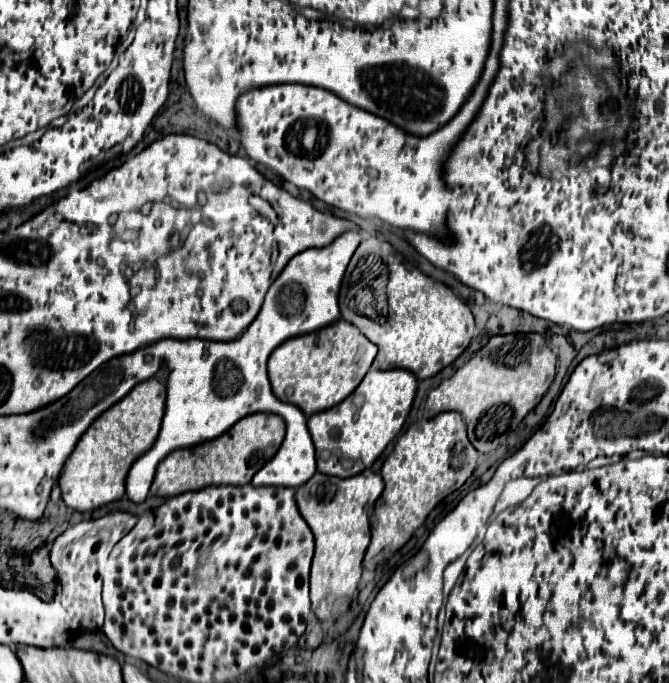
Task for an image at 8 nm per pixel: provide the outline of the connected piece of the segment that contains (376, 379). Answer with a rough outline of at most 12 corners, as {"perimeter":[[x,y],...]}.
{"perimeter":[[371,368],[307,420],[321,474],[367,470],[399,434],[417,378]]}

